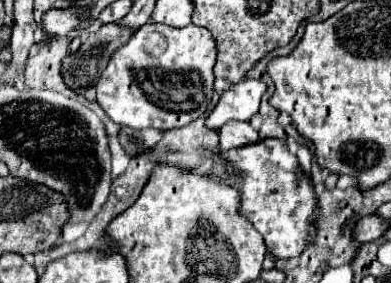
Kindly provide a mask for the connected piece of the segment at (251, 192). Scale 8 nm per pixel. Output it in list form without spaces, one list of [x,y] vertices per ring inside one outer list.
[[[264,138],[258,140],[258,144],[246,144],[226,152],[206,148],[202,154],[204,160],[212,158],[208,176],[214,182],[234,186],[234,190],[240,192],[238,212],[262,234],[270,254],[288,260],[300,256],[306,246],[316,244],[316,192],[310,176],[302,172],[296,154],[290,152],[284,140]]]

